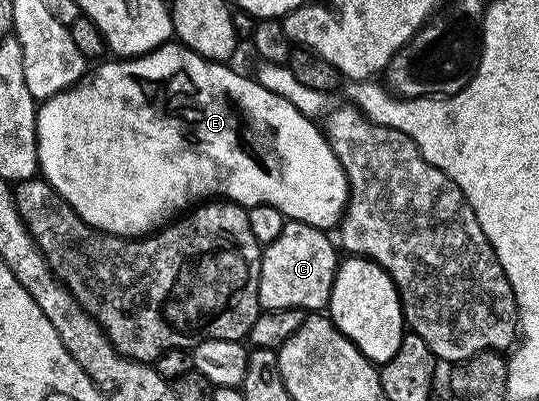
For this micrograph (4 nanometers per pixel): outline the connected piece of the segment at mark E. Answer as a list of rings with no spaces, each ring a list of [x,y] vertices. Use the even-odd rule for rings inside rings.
[[[178,42],[164,44],[163,47],[147,56],[138,58],[123,58],[119,64],[103,62],[99,68],[90,73],[84,80],[63,92],[52,100],[46,101],[39,108],[37,122],[37,138],[39,139],[39,171],[42,179],[73,206],[75,213],[89,226],[99,232],[108,232],[110,236],[124,238],[143,238],[154,234],[164,226],[170,225],[180,214],[186,213],[192,206],[200,202],[210,201],[219,197],[232,204],[241,204],[246,209],[259,206],[276,207],[288,221],[296,224],[308,224],[324,230],[338,229],[347,213],[347,203],[351,201],[351,184],[347,180],[347,172],[341,166],[337,154],[332,150],[324,129],[319,128],[312,117],[305,115],[293,102],[284,96],[273,94],[259,84],[258,79],[242,76],[234,72],[227,64],[214,64],[211,60],[201,58],[195,52],[189,51]]]

